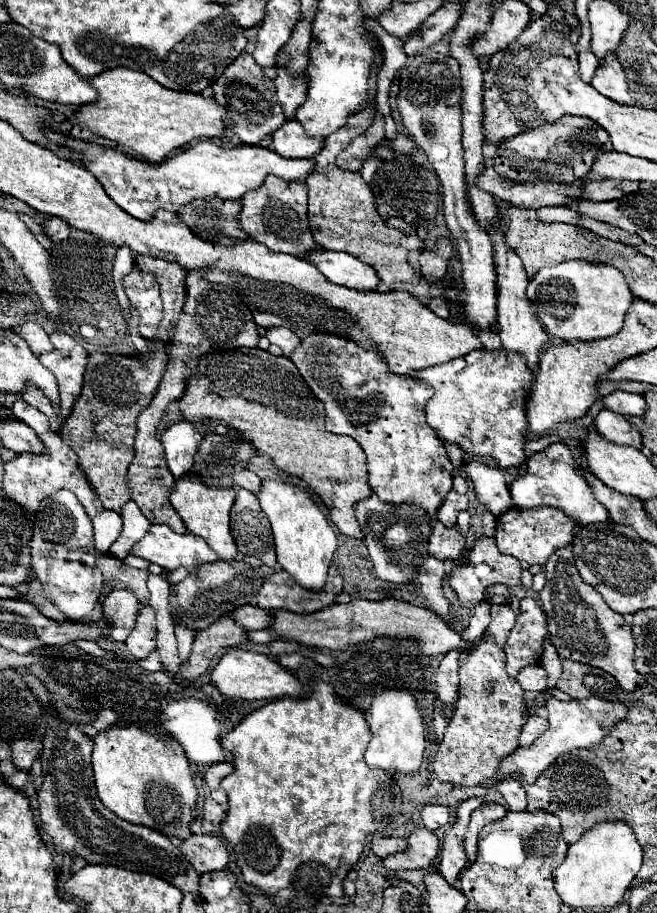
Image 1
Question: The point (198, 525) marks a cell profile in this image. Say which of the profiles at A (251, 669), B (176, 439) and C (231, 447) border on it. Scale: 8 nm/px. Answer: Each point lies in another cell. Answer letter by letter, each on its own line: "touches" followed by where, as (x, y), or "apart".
A: apart
B: touches (183, 474)
C: touches (209, 484)

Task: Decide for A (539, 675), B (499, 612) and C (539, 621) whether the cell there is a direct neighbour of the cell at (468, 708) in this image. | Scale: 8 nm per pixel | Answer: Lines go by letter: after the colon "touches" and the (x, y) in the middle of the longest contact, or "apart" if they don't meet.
A: touches (520, 686)
B: touches (494, 639)
C: touches (505, 665)

